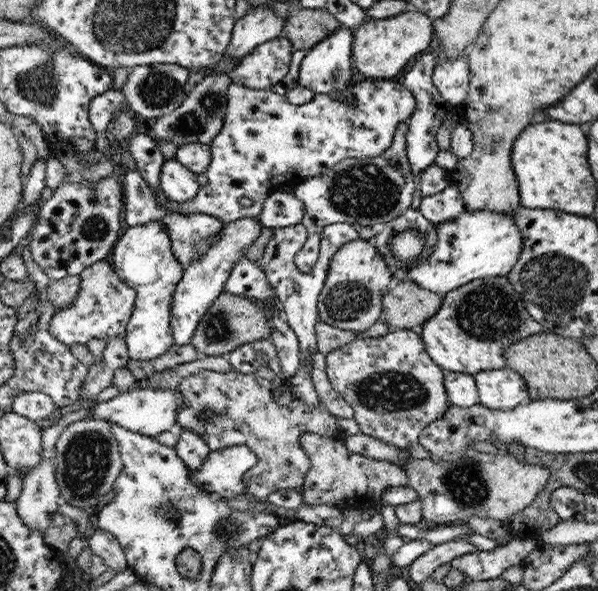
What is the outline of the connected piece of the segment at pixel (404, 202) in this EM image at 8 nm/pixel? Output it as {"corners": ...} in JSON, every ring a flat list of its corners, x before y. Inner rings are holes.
{"corners":[[408,121,397,125,391,147,369,160,347,158,339,161,321,175,310,177,294,189,293,194,303,202,305,217,301,225,307,228,307,242,294,259,296,269,303,273,313,270,320,251,320,238,326,227,347,223,353,227,372,227,395,220,411,206,418,181,414,178,406,150]]}

